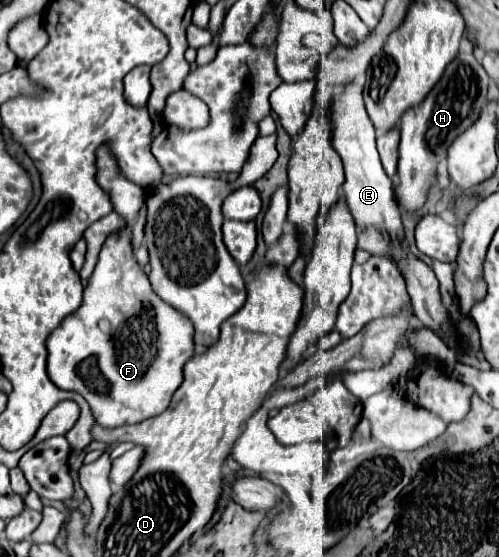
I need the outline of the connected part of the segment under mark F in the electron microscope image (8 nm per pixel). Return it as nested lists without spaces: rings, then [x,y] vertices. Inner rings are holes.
[[[106,143],[96,151],[96,183],[104,189],[104,193],[108,193],[114,211],[122,215],[126,225],[114,231],[104,243],[96,269],[88,281],[88,287],[84,289],[84,301],[80,309],[74,315],[66,317],[66,321],[48,337],[48,375],[56,387],[80,393],[90,403],[98,425],[114,429],[130,423],[140,423],[166,411],[174,391],[182,383],[182,369],[194,355],[194,329],[180,311],[154,295],[148,275],[142,271],[140,263],[134,257],[132,221],[146,201],[146,191],[122,175],[114,153],[110,147],[106,147]],[[142,311],[148,311],[148,319],[138,319]]]

